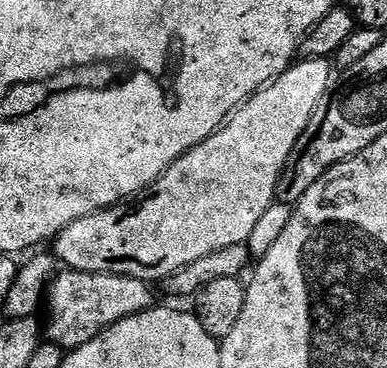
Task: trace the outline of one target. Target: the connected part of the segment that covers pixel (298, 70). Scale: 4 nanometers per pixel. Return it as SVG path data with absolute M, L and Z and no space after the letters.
M300 59L292 64L272 84L262 88L256 96L240 106L218 132L175 162L153 185L149 194L138 201L140 204L136 208L130 208L132 205L124 202L79 218L55 237L53 255L64 269L73 272L104 272L148 282L163 282L177 270L197 262L199 258L205 258L205 254L225 250L225 246L246 244L257 222L264 217L269 206L276 203L279 180L291 163L293 153L300 147L299 139L308 135L307 127L315 111L317 116L328 95L331 72L333 64L330 59Z

